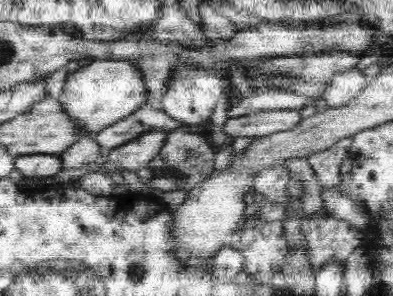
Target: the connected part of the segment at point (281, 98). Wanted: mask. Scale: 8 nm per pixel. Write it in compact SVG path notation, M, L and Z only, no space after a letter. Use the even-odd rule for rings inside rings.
M261 88L243 98L237 107L231 107L227 111L227 117L233 119L269 111L298 112L306 107L307 101L309 101L309 97L297 95L287 88Z

